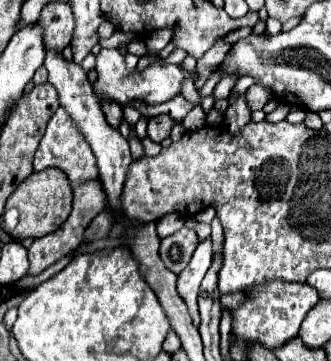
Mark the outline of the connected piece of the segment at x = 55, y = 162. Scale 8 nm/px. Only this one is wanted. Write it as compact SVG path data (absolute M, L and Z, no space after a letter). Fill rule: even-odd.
M58 108L48 126L46 126L46 132L40 140L40 146L36 150L36 156L34 156L34 172L40 172L40 170L46 170L46 168L60 168L70 184L78 184L78 182L88 182L88 180L94 180L98 178L98 168L96 168L96 158L90 150L90 144L86 142L86 138L82 136L82 132L78 130L78 126L74 124L72 116L64 110L64 108Z

